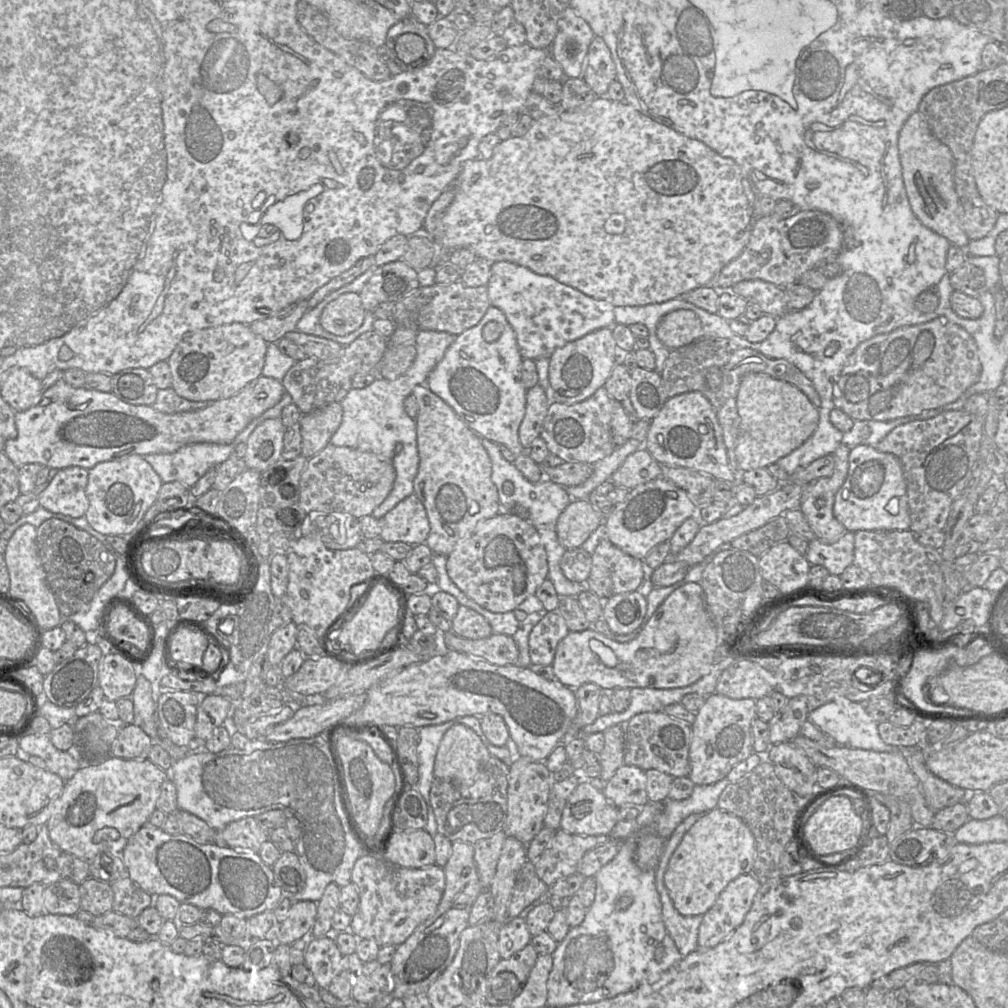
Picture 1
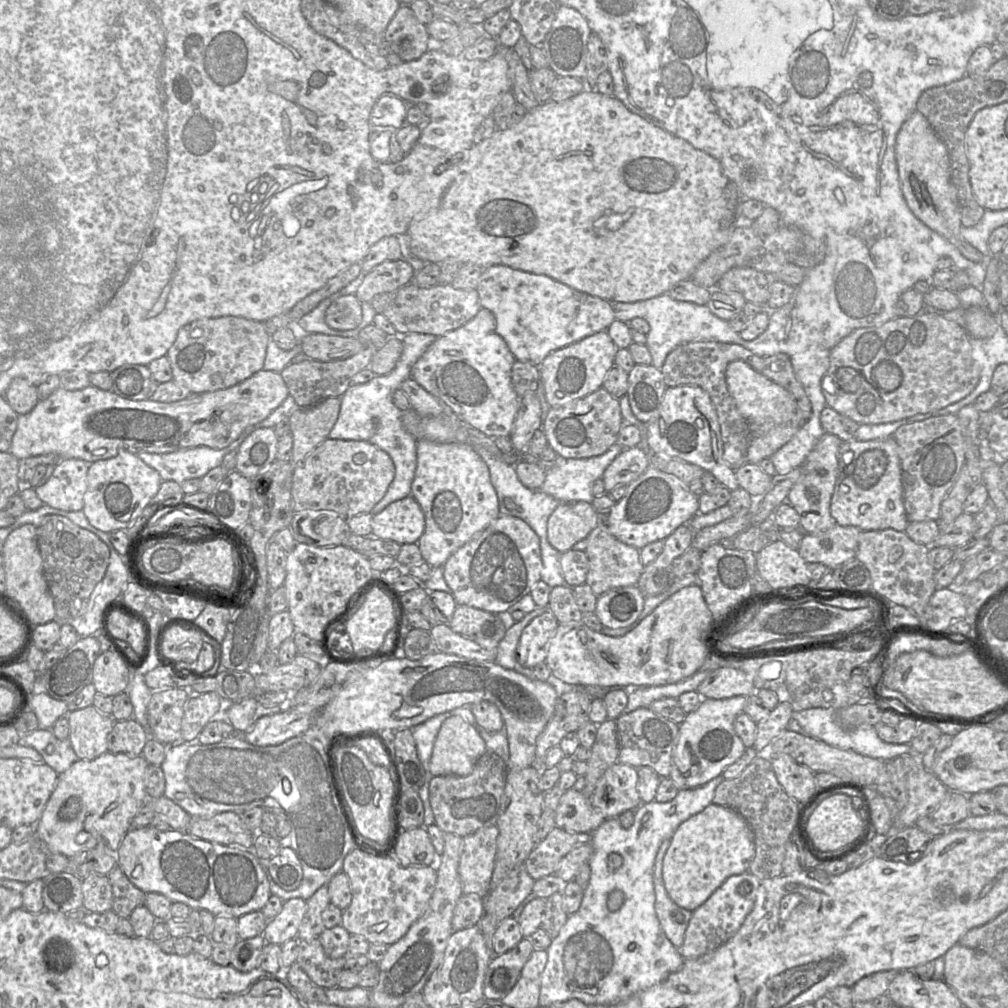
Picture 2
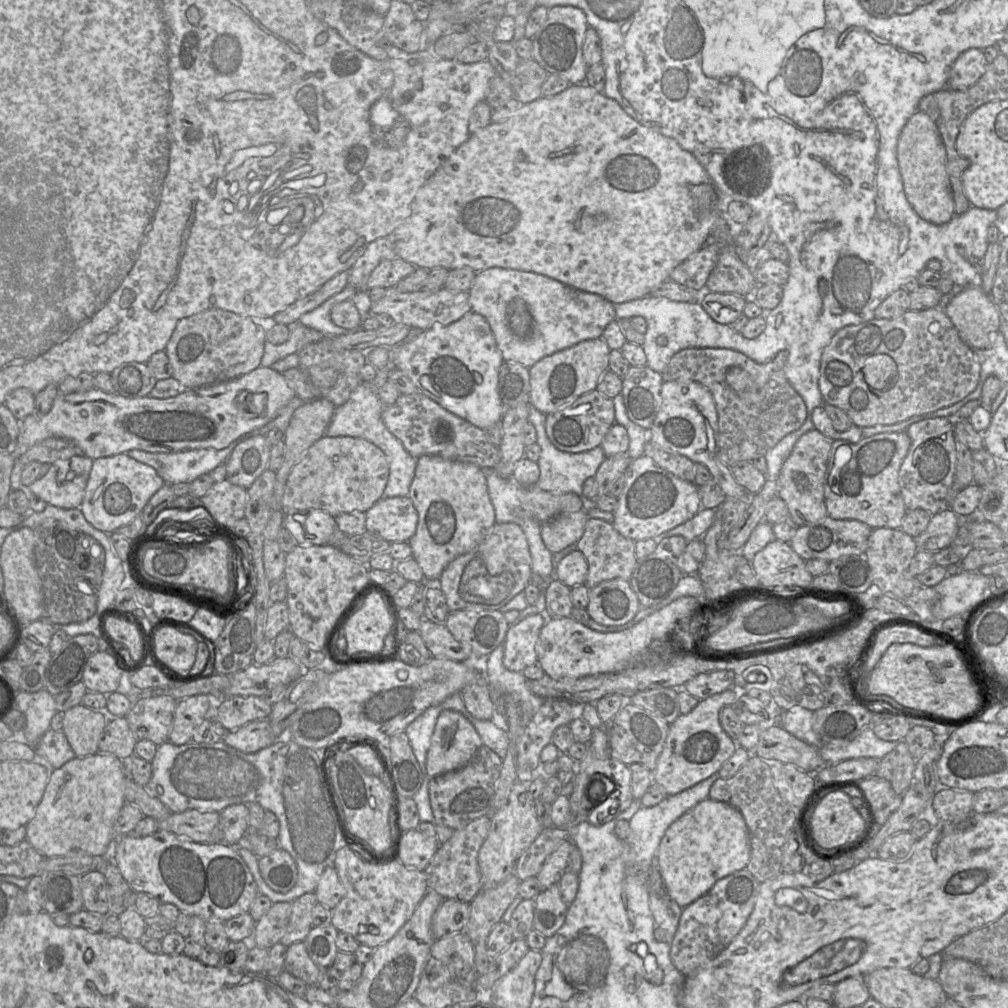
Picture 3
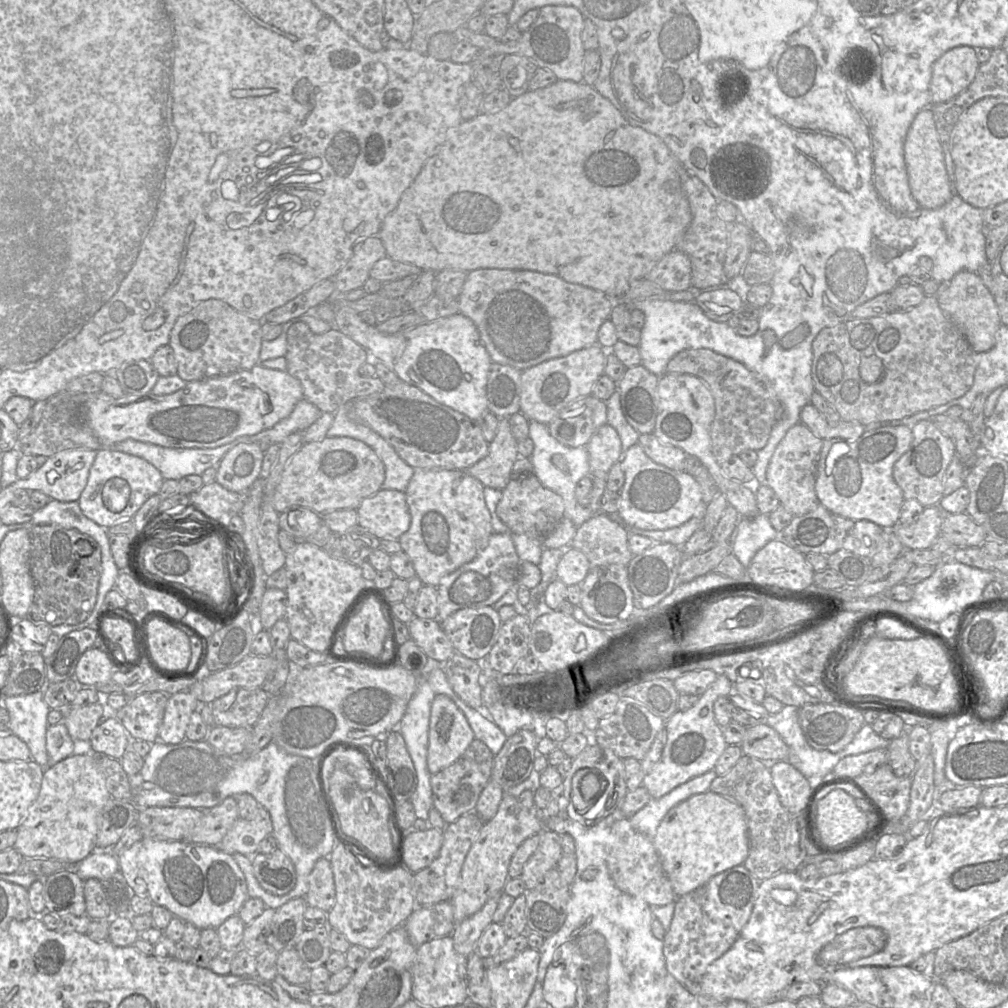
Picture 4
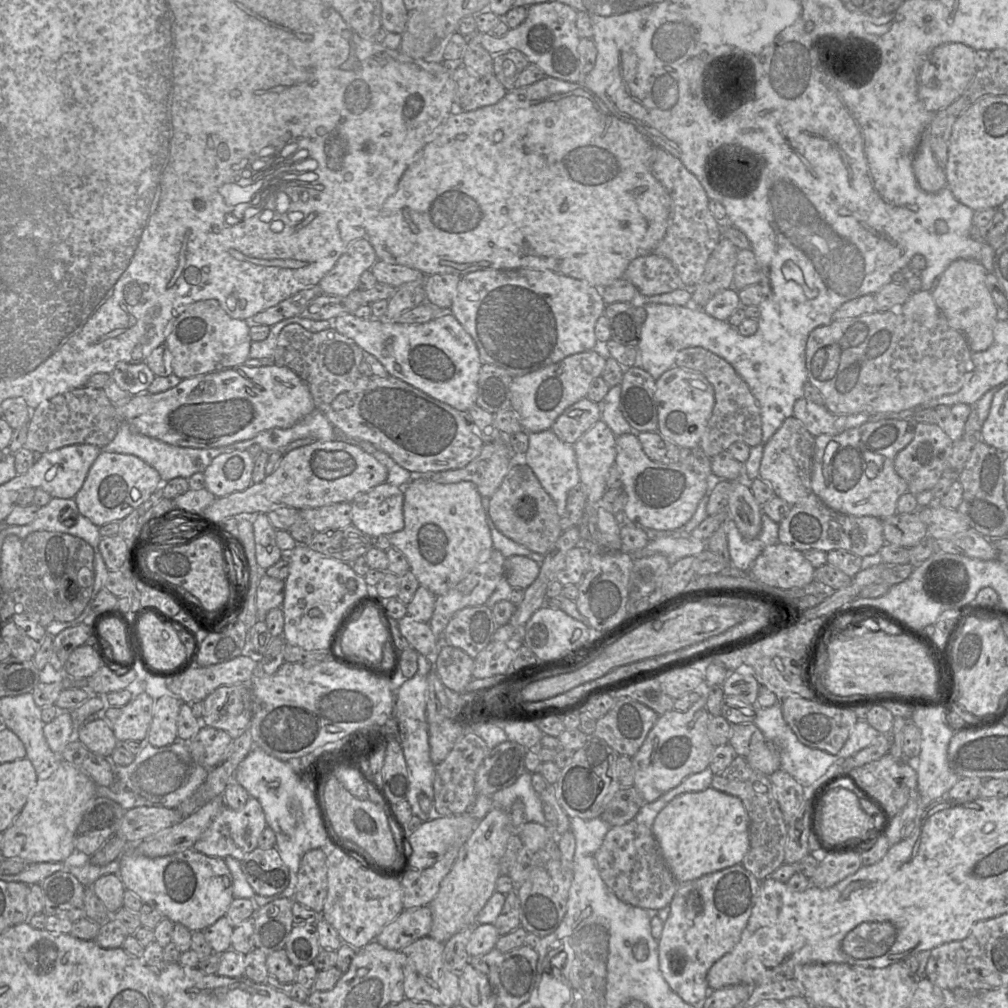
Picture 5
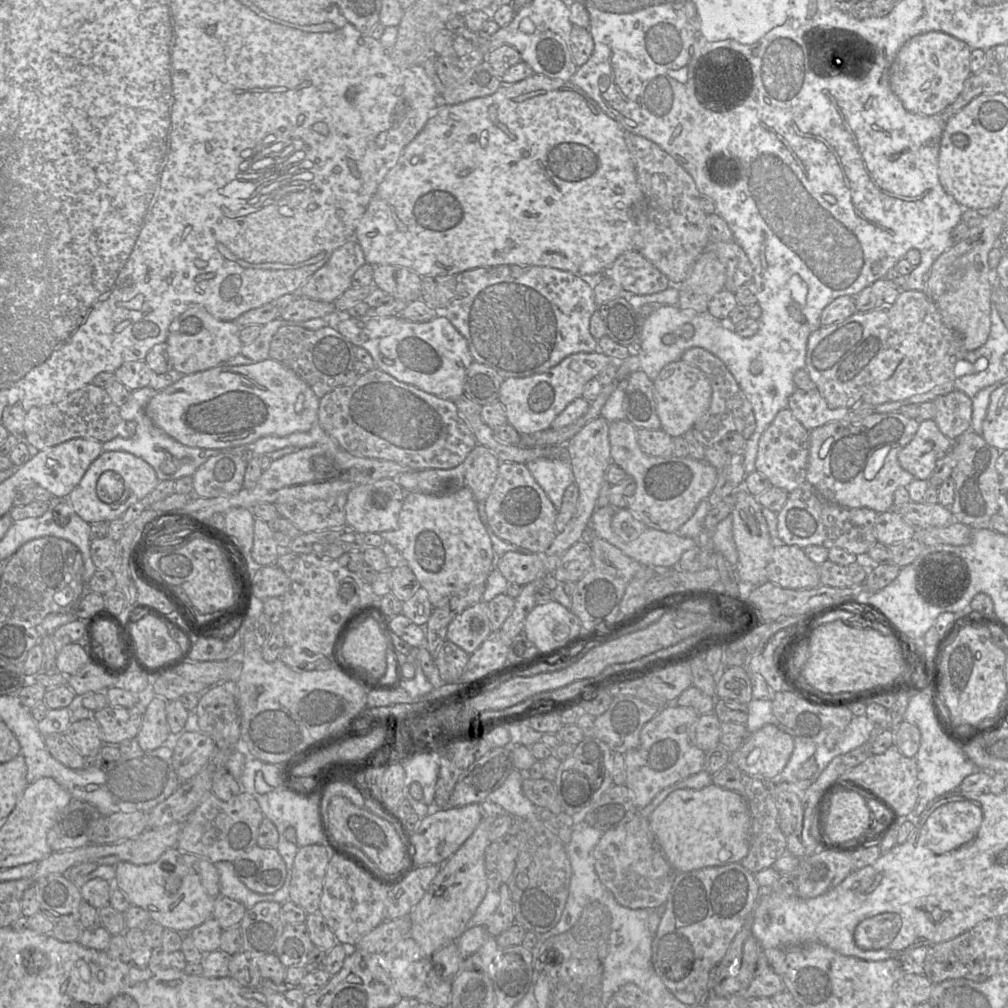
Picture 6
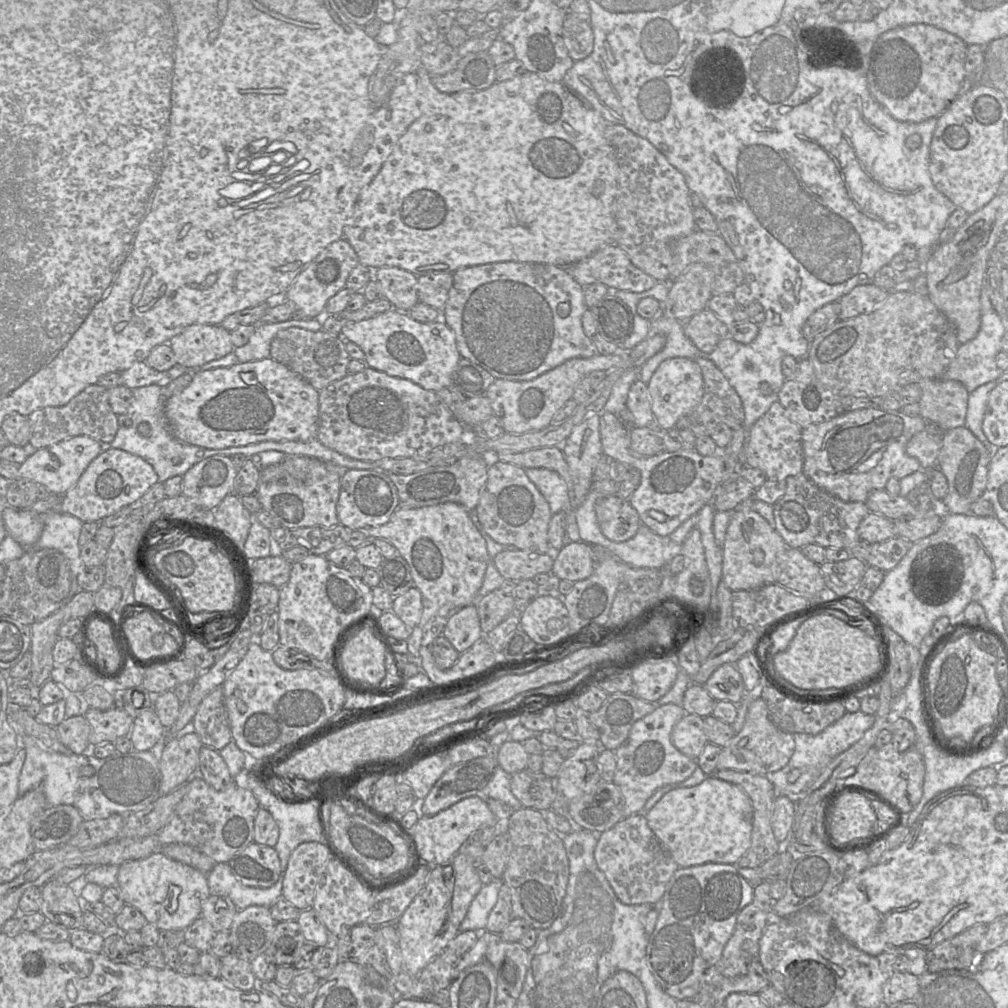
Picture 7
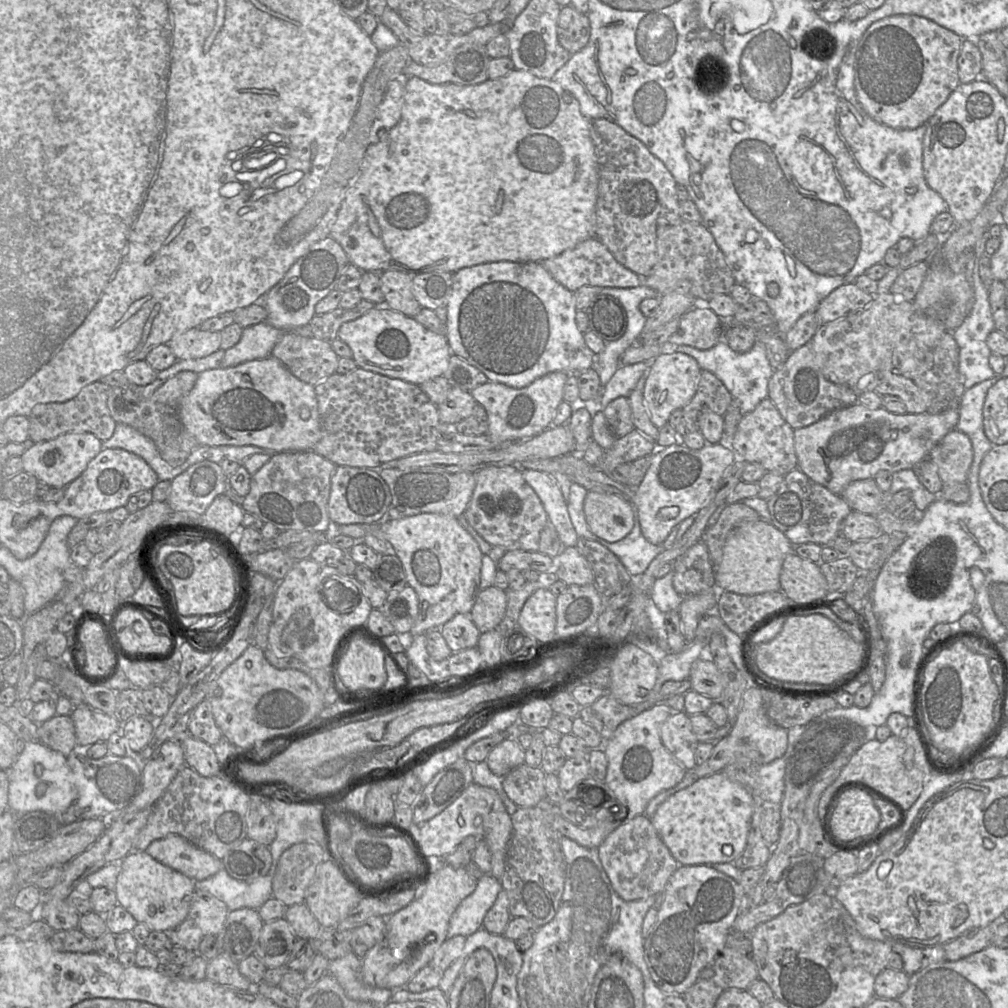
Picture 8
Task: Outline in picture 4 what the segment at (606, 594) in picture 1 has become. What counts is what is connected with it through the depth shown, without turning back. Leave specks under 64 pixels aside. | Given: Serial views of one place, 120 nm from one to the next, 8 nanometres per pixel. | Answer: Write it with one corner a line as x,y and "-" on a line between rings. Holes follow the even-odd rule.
599,512
577,527
570,546
586,555
589,560
590,569
611,564
628,565
633,557
628,548
629,536
630,534
625,528
612,521
606,513

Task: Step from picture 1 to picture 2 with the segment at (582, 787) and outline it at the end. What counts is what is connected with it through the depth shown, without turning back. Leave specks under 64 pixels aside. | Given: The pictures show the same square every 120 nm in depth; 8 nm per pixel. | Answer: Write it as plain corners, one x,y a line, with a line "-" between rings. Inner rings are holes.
573,787
562,795
554,819
559,828
576,833
592,833
605,820
590,800

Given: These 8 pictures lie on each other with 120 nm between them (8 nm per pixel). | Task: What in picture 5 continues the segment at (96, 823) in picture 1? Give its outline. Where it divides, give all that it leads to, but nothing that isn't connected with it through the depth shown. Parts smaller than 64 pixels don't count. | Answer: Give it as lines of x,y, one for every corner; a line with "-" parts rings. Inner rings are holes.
62,760
58,769
48,778
38,780
28,796
21,813
3,832
1,857
20,859
28,865
39,862
64,862
75,851
74,838
88,802
96,796
96,783
85,772

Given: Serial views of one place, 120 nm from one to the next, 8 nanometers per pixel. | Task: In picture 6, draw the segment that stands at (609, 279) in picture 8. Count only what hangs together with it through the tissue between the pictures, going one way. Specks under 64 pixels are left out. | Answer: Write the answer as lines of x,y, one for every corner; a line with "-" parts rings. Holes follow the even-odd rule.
636,250
618,256
602,276
616,281
624,291
637,295
661,292
671,285
667,276

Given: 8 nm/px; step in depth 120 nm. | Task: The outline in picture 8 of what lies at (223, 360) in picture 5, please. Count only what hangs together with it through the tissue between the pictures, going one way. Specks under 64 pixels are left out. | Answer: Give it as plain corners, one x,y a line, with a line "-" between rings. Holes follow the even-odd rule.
192,328
167,343
177,360
201,359
218,351
221,346
220,332

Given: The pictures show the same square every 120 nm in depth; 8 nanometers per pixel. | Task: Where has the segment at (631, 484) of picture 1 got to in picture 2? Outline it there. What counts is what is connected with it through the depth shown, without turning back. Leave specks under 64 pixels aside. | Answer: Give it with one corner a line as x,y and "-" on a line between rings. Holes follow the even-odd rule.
640,446
624,449
603,473
605,492
609,493
618,484
628,485
649,466
648,451

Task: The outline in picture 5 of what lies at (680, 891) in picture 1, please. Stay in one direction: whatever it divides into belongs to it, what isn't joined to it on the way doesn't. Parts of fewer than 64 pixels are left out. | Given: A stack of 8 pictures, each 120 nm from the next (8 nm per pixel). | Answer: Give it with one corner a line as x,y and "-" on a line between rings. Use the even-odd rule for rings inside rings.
712,787
675,797
659,812
651,830
678,883
740,864
750,849
749,816
742,801

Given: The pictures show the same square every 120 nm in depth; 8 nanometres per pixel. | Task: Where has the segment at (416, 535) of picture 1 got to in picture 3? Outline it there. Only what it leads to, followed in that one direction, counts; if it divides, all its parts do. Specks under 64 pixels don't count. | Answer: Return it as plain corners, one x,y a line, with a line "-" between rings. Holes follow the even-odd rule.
408,496
380,498
365,515
366,530
389,543
407,542
416,532
418,513

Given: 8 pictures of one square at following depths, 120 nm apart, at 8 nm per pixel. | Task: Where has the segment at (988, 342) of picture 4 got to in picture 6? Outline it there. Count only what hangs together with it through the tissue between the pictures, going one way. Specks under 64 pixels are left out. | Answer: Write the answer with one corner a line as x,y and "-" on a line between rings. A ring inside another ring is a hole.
994,208
979,224
970,227
961,241
942,253
924,275
926,294
935,303
944,324
960,334
966,351
983,346
990,334
992,301
988,255
997,246
1005,224
1006,214

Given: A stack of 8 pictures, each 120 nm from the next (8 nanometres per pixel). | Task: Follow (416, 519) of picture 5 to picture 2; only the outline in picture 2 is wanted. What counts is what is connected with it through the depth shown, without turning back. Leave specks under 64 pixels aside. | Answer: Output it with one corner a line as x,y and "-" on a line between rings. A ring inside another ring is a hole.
417,440
417,468
411,495
425,516
424,532
417,544
423,560
431,567
442,567
451,554
500,516
488,466
467,443

